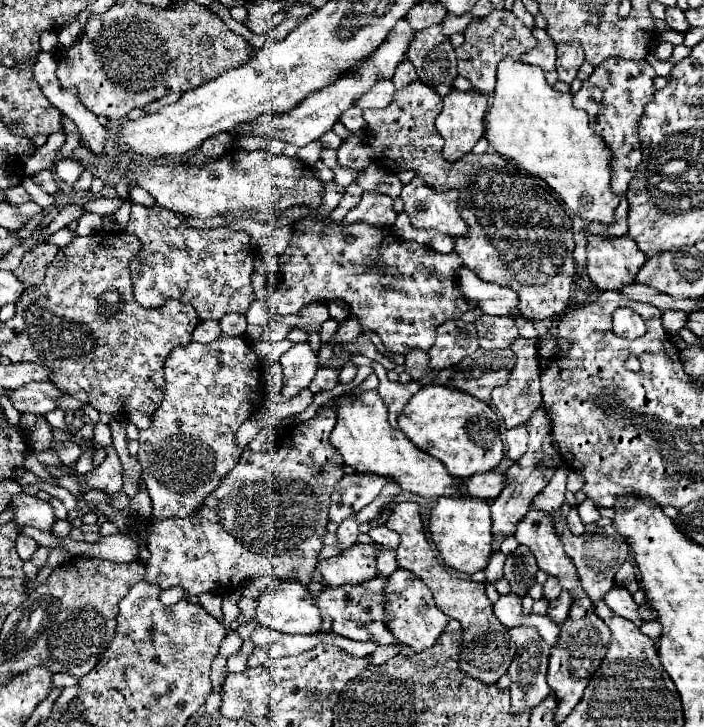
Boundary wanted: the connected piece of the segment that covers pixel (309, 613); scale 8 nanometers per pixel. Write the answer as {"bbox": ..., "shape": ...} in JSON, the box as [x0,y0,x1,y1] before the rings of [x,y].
{"bbox":[256,580,322,634],"shape":[[[284,580],[274,590],[270,588],[260,594],[256,618],[262,626],[286,634],[312,634],[318,632],[322,624],[322,616],[312,604],[308,590],[290,580]]]}

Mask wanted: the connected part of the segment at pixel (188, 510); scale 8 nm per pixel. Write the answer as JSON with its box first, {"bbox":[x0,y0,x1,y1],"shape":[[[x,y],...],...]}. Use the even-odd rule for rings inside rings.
{"bbox":[138,334,264,518],"shape":[[[220,334],[210,344],[188,342],[186,346],[176,346],[168,354],[164,364],[164,400],[154,412],[150,428],[140,430],[138,440],[138,462],[142,466],[142,478],[152,498],[152,514],[156,518],[184,518],[196,514],[204,498],[218,486],[222,476],[226,476],[238,464],[244,448],[240,448],[236,432],[264,404],[256,364],[258,356],[254,354],[250,342],[226,334]]]}

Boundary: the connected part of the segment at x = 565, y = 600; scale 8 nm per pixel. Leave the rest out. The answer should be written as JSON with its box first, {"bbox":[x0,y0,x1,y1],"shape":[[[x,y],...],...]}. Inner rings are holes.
{"bbox":[548,592,574,624],"shape":[[[562,592],[554,602],[552,602],[552,610],[548,610],[548,616],[552,616],[558,624],[566,622],[568,612],[570,612],[570,602],[574,602],[574,598],[570,596],[570,592]]]}

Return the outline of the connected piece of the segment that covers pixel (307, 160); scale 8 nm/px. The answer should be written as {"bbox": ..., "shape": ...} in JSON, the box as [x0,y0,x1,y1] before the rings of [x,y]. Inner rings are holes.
{"bbox":[296,142,320,164],"shape":[[[312,142],[304,148],[298,148],[296,152],[296,158],[302,160],[304,164],[314,164],[316,160],[320,159],[320,142]]]}

